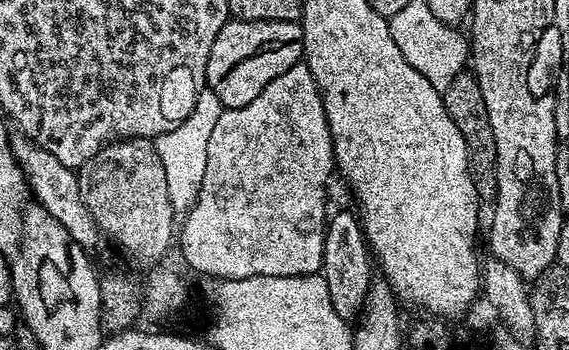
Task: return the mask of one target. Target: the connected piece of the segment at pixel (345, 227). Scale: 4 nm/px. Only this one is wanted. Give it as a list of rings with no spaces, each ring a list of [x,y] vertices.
[[[342,209],[339,213],[331,212],[326,222],[326,238],[322,248],[321,276],[328,283],[328,295],[332,299],[332,307],[342,317],[354,319],[362,312],[362,304],[370,290],[372,274],[372,250],[362,231],[362,223],[357,212],[349,213]]]

